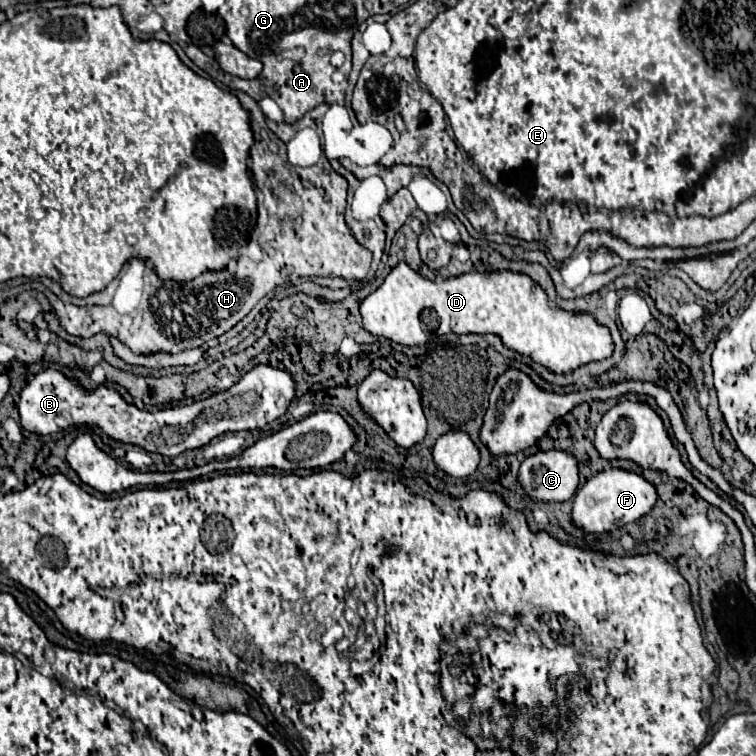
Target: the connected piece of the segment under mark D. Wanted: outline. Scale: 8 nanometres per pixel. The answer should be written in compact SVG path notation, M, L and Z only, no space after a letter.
M400 261L384 279L384 283L372 291L362 303L360 313L364 319L364 329L382 335L390 341L402 345L422 345L428 341L428 333L434 331L434 317L438 321L436 333L496 333L502 337L502 343L508 349L514 349L522 355L530 355L532 361L542 363L554 373L568 373L576 367L608 359L614 353L614 341L610 329L600 325L590 313L572 313L560 307L550 305L546 291L532 281L526 273L514 273L510 269L496 269L496 271L476 271L476 273L462 273L458 277L430 281L428 277L414 271L406 261Z

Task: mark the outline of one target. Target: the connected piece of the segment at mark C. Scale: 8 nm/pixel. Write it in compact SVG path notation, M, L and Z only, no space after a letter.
M560 449L538 451L522 461L520 483L532 499L568 501L578 489L578 459Z

